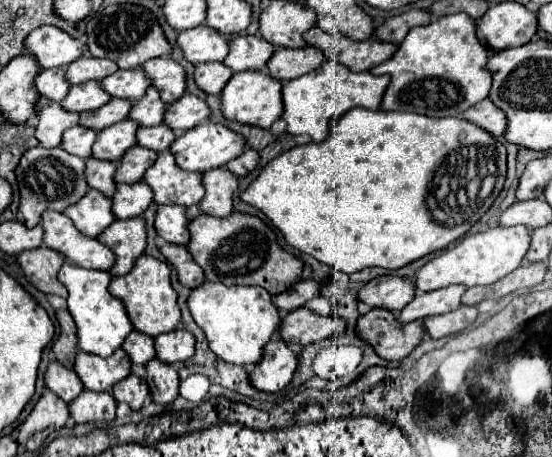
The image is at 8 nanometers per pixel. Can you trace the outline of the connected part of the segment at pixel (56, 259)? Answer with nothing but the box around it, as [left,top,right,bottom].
[17,246,67,298]

